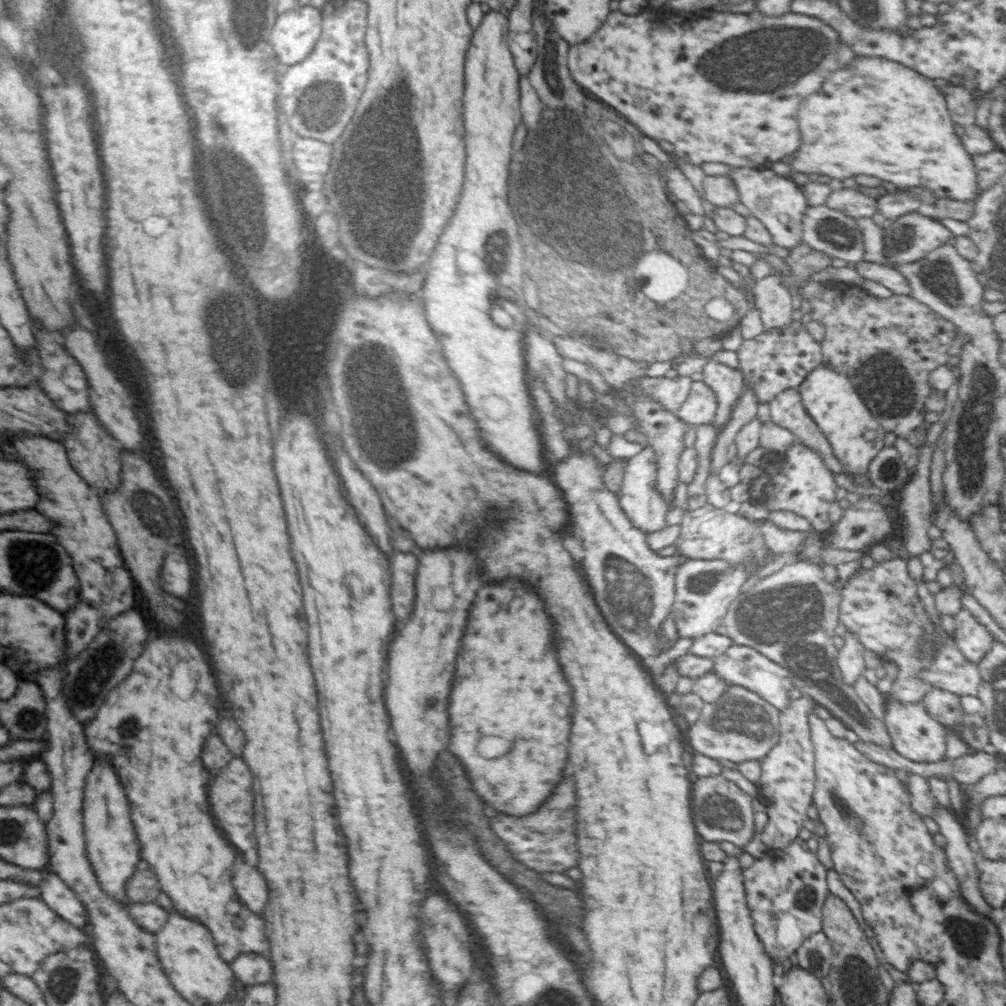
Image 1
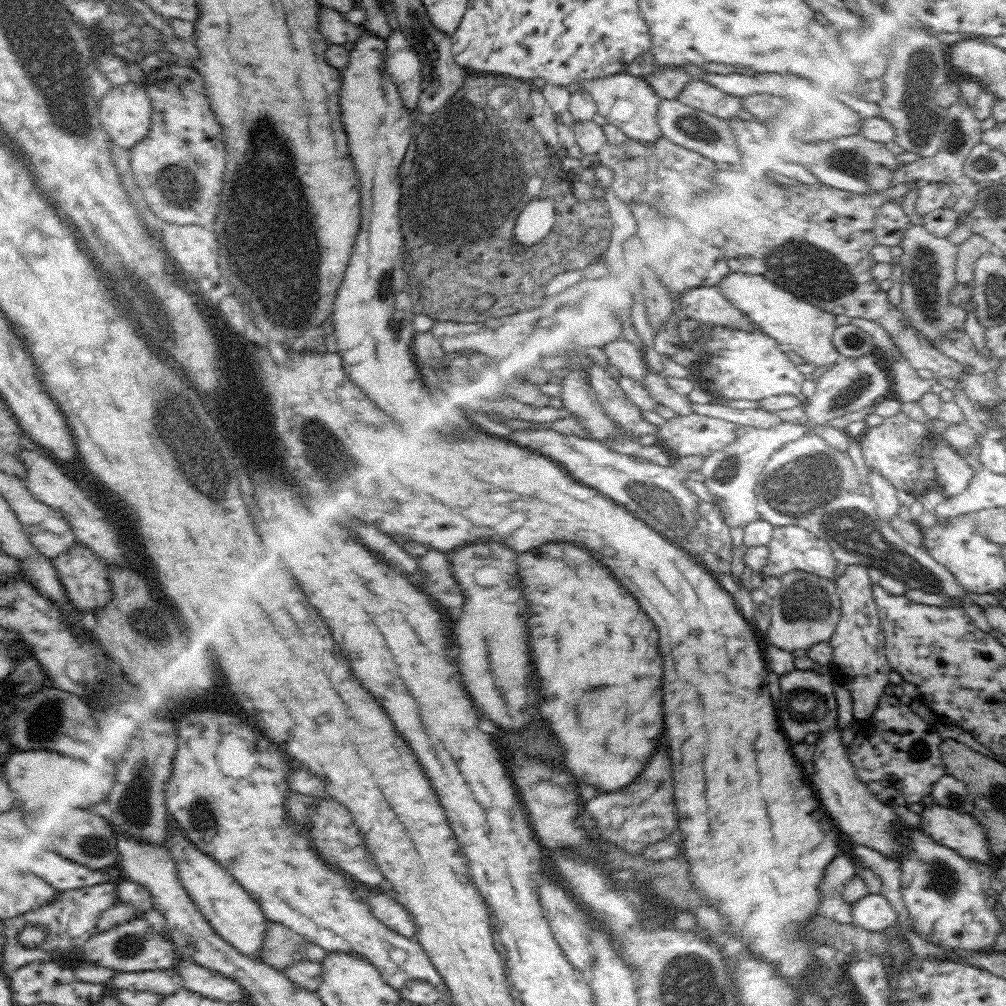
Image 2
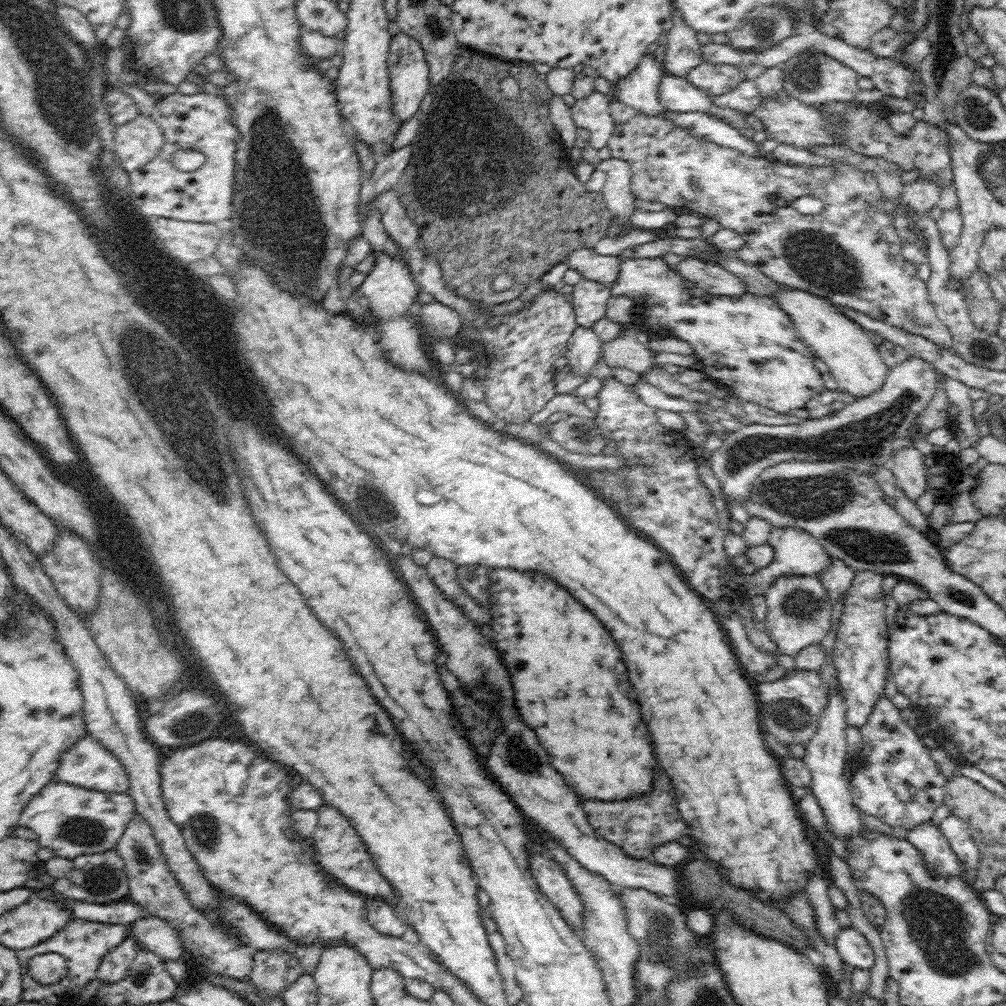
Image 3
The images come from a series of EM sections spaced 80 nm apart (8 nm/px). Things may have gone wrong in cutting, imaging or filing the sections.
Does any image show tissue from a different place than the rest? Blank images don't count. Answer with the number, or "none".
none

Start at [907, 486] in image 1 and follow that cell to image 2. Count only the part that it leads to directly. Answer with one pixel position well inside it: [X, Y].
[910, 388]

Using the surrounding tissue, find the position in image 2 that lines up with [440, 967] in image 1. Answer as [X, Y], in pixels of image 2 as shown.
[574, 962]

